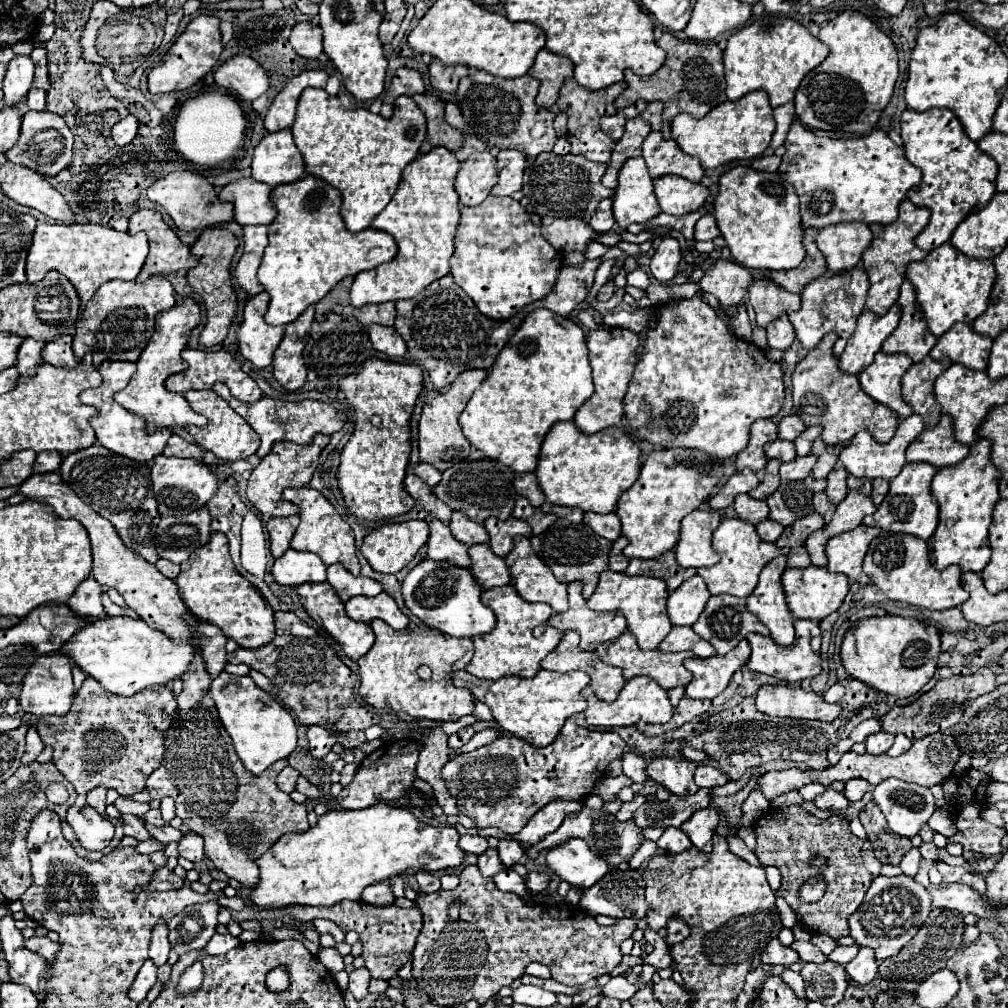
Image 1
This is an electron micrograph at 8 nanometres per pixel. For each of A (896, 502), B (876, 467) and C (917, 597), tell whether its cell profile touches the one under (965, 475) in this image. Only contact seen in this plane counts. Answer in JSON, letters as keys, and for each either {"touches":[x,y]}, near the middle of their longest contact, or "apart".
{"A":{"touches":[935,500]},"B":"apart","C":{"touches":[947,567]}}

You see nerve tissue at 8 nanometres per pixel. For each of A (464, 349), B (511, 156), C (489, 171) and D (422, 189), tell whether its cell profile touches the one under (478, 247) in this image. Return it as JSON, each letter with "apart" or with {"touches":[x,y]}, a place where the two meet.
{"A":{"touches":[472,300]},"B":{"touches":[500,196]},"C":{"touches":[475,205]},"D":{"touches":[454,240]}}

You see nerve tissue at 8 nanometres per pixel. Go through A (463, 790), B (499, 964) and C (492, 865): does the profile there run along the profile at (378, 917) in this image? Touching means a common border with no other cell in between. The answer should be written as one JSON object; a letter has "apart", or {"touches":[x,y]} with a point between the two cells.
{"A":"apart","B":{"touches":[419,931]},"C":"apart"}

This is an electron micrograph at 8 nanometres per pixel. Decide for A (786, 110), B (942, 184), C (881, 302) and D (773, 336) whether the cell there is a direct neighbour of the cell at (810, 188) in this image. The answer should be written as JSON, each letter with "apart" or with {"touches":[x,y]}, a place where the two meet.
{"A":{"touches":[788,131]},"B":{"touches":[916,167]},"C":{"touches":[894,220]},"D":"apart"}

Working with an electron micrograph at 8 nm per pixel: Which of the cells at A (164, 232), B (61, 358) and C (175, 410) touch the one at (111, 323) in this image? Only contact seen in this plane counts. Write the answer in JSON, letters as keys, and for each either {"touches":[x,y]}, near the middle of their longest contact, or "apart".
{"A":{"touches":[149,277]},"B":{"touches":[73,351]},"C":{"touches":[154,327]}}

